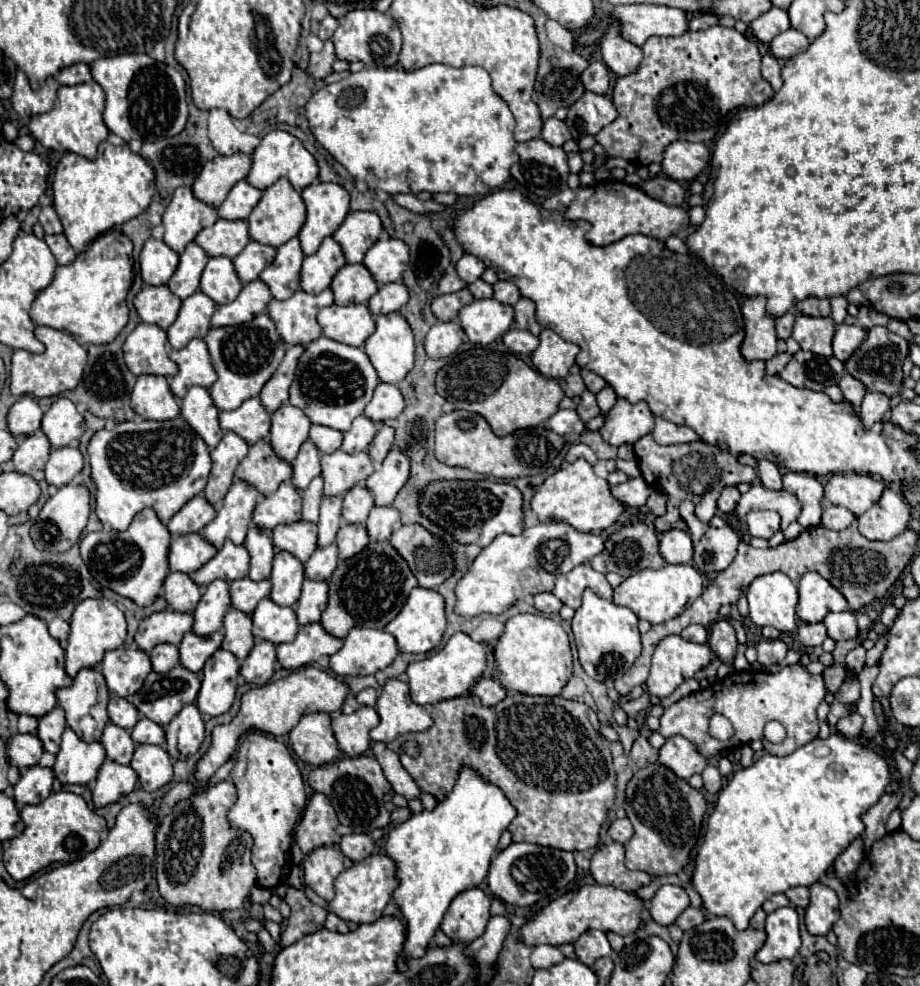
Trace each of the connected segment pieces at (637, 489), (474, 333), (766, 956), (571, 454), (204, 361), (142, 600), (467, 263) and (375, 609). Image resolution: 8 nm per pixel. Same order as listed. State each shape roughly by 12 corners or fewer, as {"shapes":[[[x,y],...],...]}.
{"shapes":[[[630,478],[612,496],[630,508],[642,508],[650,496],[646,480]],[[494,298],[458,312],[468,340],[486,346],[510,330],[514,308]],[[792,906],[766,918],[762,964],[794,958],[800,948],[798,914]],[[574,444],[568,450],[566,462],[584,458],[590,466],[598,462],[586,444]],[[206,342],[172,350],[178,374],[170,392],[184,398],[192,386],[210,388],[218,378]],[[146,508],[124,532],[86,534],[80,552],[104,588],[154,602],[170,532]],[[470,254],[458,260],[456,272],[466,284],[476,282],[486,270]],[[388,542],[340,560],[320,624],[384,628],[416,578]]]}

